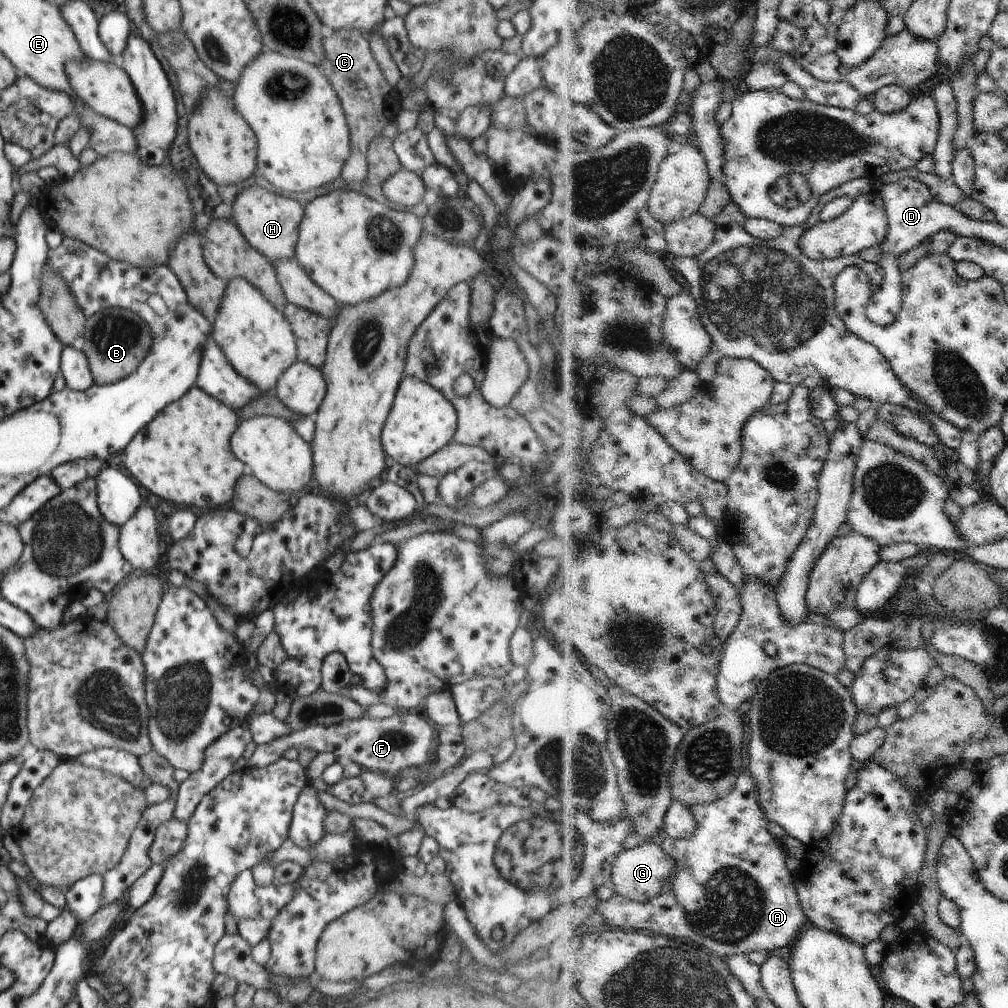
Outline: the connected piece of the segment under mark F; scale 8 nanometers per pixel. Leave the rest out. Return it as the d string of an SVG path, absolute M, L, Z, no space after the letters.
M397 710L395 714L384 719L372 719L371 717L363 716L359 718L342 720L337 724L329 726L315 725L308 726L303 730L291 731L289 734L282 736L280 739L270 740L269 742L258 744L247 760L248 767L264 767L278 761L281 754L287 748L313 748L317 753L331 753L338 761L353 761L362 769L385 773L390 777L393 774L399 774L401 770L405 770L408 766L421 766L421 764L431 764L434 760L433 748L433 730L427 725L427 719L418 710Z

